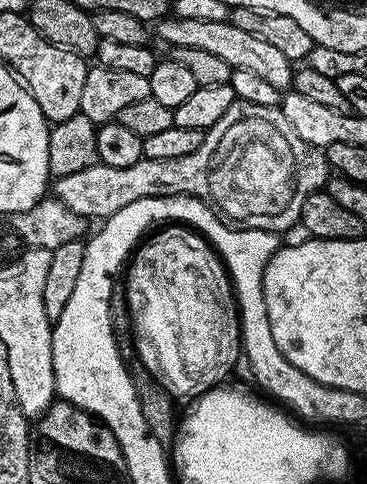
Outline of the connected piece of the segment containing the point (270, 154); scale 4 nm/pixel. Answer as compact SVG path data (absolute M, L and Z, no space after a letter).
M238 99L232 109L228 109L228 113L224 113L224 117L220 117L220 121L216 121L216 125L212 125L206 130L200 141L200 146L192 149L192 153L188 153L184 157L171 157L164 159L147 159L143 157L140 161L136 161L136 165L127 165L124 169L116 169L112 165L104 165L96 162L88 169L80 169L80 173L70 173L68 177L57 177L52 183L53 198L58 199L64 205L68 205L68 209L72 209L72 213L80 213L88 221L105 221L112 213L120 213L120 209L124 209L124 205L132 205L132 201L140 201L140 197L172 197L173 195L191 195L200 201L204 201L211 209L221 217L221 219L239 229L247 231L273 231L275 233L283 233L290 226L297 224L302 217L304 209L304 201L308 201L308 197L312 193L323 190L328 180L331 178L330 162L326 159L325 150L308 145L300 137L296 137L296 129L288 121L288 117L284 117L281 106L269 107L268 105L252 105L248 101Z

